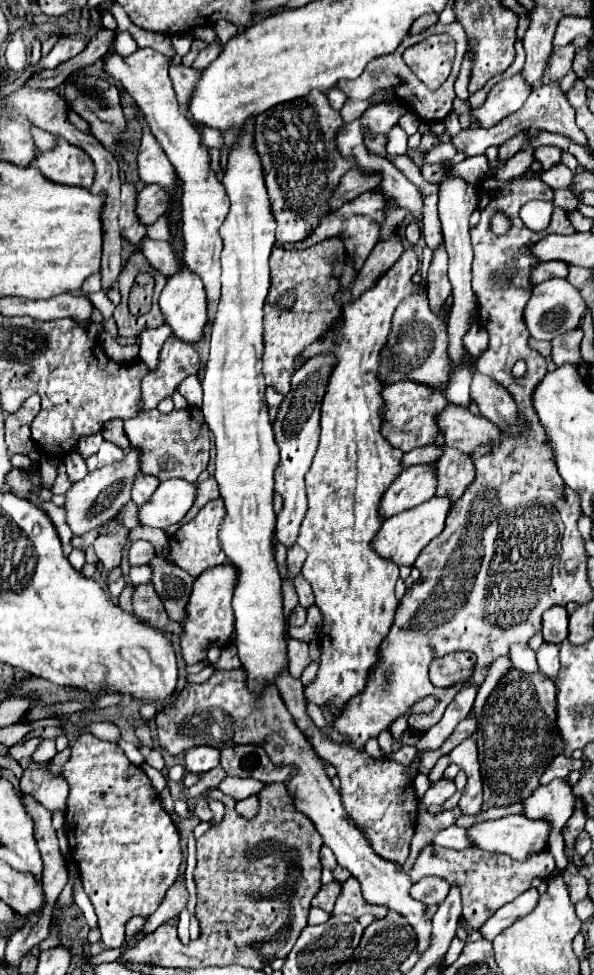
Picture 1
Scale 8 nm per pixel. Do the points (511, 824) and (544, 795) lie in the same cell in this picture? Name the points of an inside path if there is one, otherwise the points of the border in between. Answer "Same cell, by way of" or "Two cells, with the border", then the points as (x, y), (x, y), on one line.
Two cells, with the border (523, 813), (530, 819), (545, 819), (552, 824), (548, 850)

